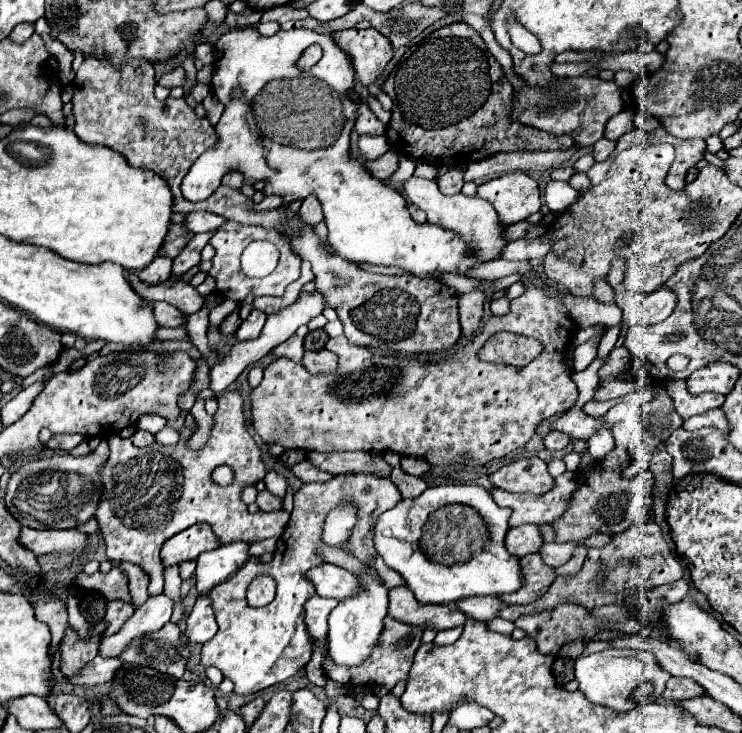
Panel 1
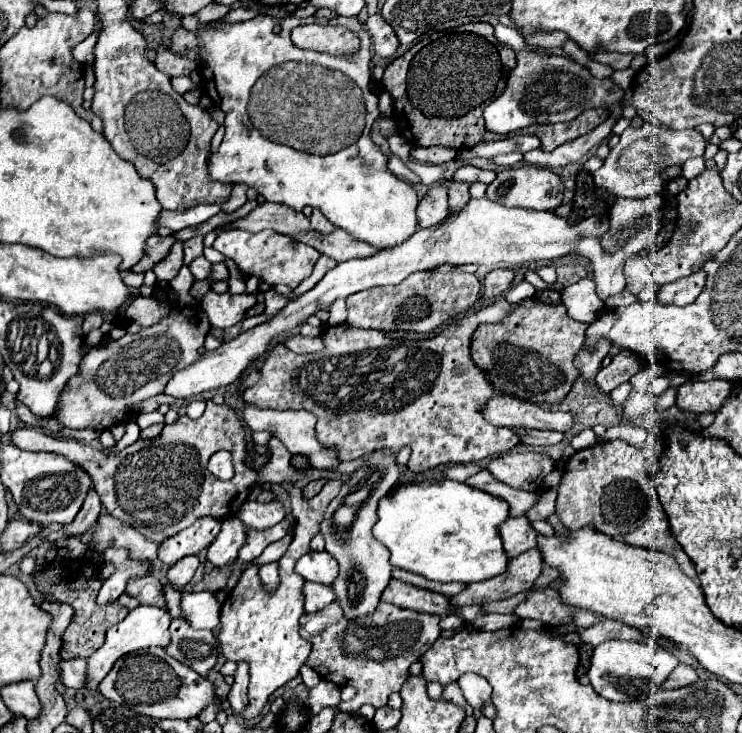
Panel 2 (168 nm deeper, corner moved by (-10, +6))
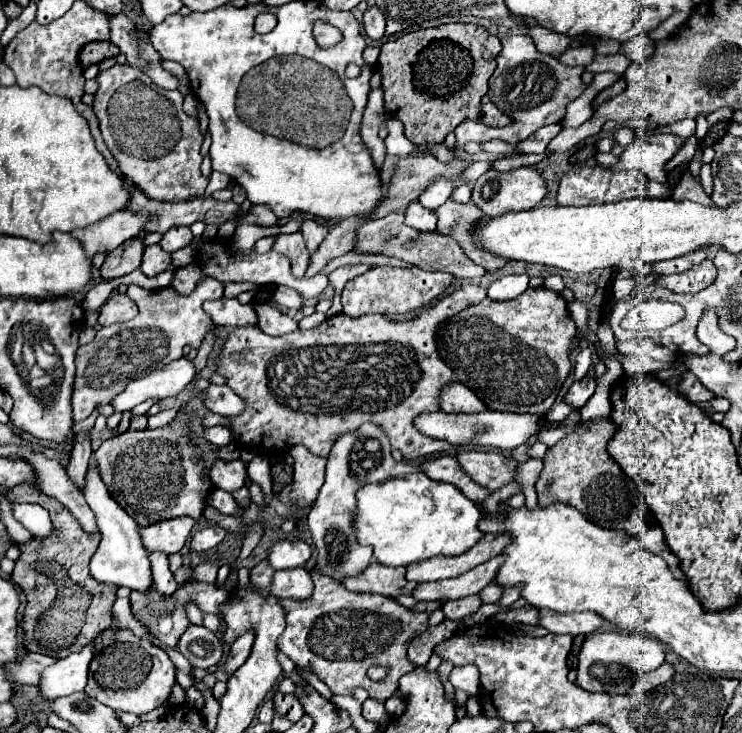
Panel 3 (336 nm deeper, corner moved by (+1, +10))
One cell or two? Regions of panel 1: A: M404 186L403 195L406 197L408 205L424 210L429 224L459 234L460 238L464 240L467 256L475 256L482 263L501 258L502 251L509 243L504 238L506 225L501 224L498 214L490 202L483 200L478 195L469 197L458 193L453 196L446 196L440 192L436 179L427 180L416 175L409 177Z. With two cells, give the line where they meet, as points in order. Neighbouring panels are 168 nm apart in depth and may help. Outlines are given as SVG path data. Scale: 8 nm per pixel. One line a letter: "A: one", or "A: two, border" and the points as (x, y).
A: one

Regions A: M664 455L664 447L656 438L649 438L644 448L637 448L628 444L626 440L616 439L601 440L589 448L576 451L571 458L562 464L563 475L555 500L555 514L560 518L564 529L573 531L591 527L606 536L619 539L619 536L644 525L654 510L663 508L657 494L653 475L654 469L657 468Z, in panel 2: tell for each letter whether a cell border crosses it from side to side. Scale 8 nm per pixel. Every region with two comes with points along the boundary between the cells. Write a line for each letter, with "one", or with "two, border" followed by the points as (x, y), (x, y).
A: one

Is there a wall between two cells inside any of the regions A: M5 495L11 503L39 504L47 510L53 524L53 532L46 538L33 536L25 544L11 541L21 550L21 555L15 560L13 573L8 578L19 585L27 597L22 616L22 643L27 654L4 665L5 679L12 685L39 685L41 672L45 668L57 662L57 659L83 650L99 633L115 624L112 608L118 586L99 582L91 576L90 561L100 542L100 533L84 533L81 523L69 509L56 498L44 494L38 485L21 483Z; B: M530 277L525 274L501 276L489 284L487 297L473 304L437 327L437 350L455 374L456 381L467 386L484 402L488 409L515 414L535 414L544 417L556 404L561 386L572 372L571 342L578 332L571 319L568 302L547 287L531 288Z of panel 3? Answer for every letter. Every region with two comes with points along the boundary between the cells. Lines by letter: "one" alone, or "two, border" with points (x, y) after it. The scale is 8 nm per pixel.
A: two, border (27, 651), (37, 651), (51, 655), (56, 659)
B: two, border (530, 287), (508, 300), (501, 301), (487, 297)

